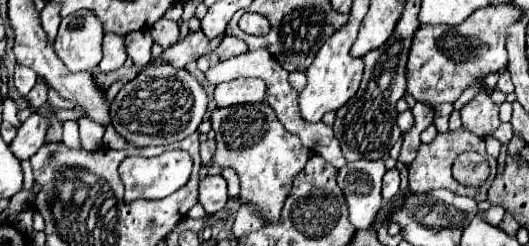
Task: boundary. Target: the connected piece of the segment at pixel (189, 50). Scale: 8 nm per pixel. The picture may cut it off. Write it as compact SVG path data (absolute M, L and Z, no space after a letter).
M194 31L194 33L188 33L182 41L172 45L170 49L166 49L162 53L162 57L158 57L156 61L168 61L174 67L182 69L182 67L186 67L188 61L198 59L200 55L204 55L208 51L214 51L214 47L218 47L220 41L222 41L222 37L208 39L202 31Z

